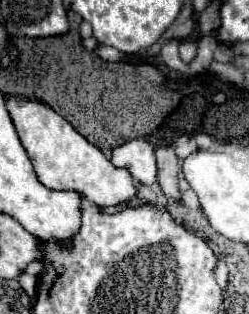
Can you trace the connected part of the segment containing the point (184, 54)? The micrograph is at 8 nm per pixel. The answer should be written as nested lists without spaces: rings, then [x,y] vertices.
[[[188,39],[188,41],[182,41],[180,43],[180,57],[184,63],[192,63],[194,57],[196,57],[196,41]]]

